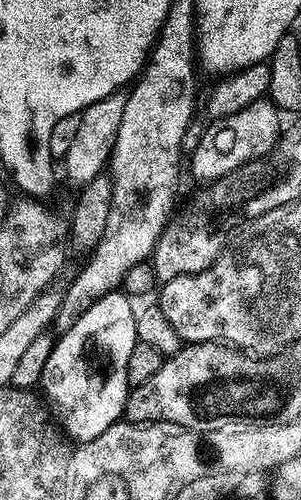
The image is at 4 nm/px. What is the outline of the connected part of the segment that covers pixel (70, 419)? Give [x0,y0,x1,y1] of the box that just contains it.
[42,294,137,445]

